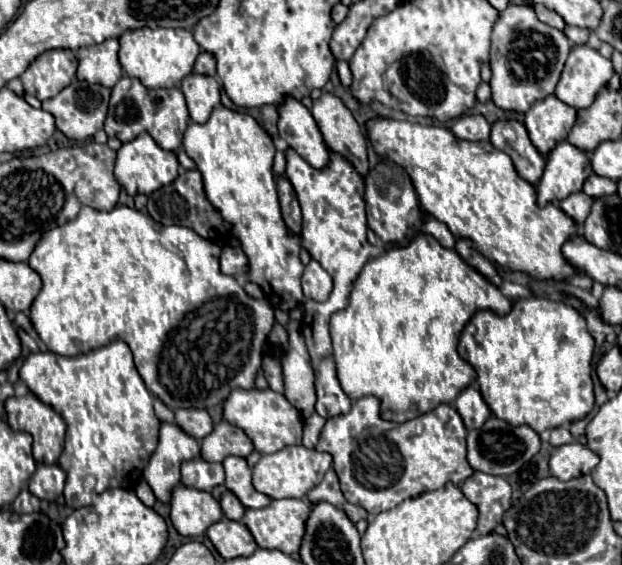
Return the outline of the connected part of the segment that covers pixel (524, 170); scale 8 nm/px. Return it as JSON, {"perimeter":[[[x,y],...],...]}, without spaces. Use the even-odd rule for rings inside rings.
{"perimeter":[[[505,120],[501,122],[495,122],[493,128],[491,128],[491,144],[509,154],[513,164],[515,164],[515,170],[519,172],[519,176],[531,184],[537,184],[541,180],[541,174],[545,170],[545,160],[543,156],[537,152],[537,148],[529,142],[529,136],[527,136],[527,130],[521,122],[517,120],[507,120],[509,126],[515,128],[517,132],[517,140],[515,142],[507,142],[503,136],[501,136],[501,130],[505,126]]]}

